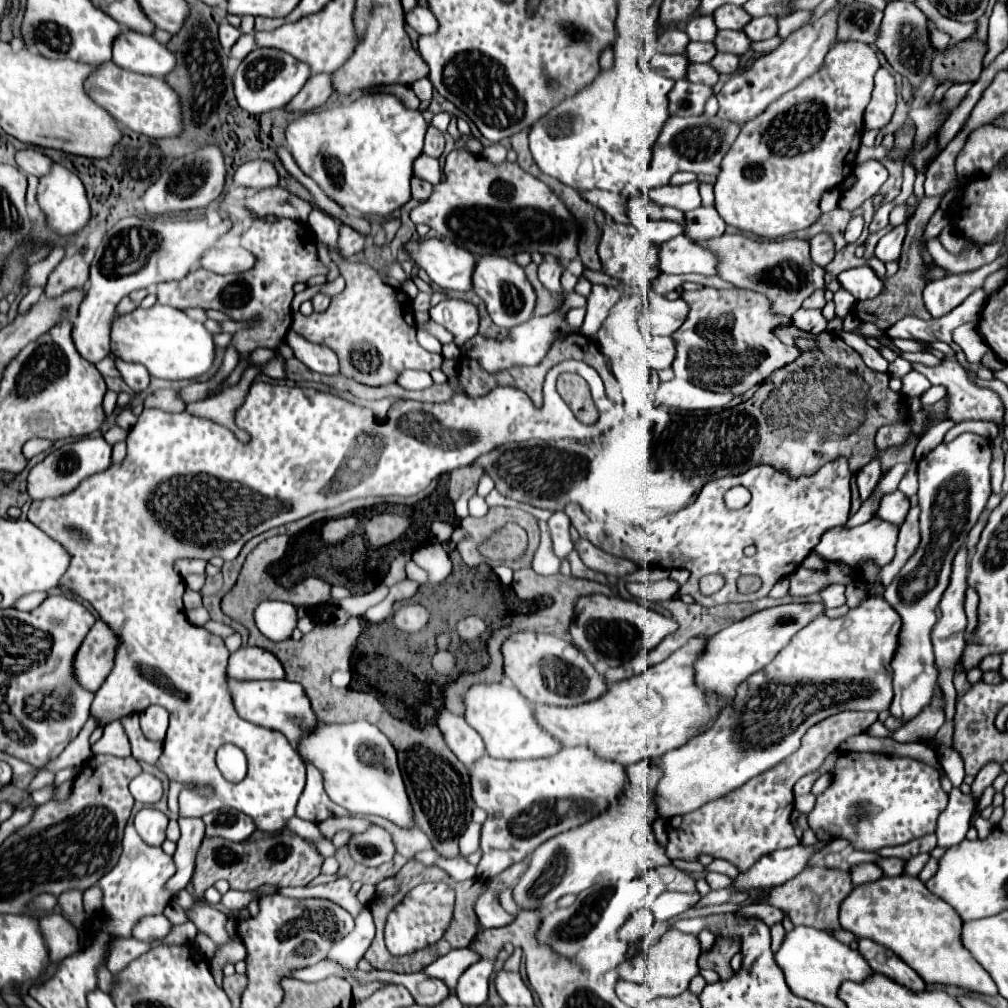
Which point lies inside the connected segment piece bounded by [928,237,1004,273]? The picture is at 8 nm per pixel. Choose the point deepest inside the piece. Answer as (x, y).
(980, 255)

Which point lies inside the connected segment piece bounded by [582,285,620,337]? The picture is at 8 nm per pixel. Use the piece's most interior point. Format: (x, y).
(601, 299)

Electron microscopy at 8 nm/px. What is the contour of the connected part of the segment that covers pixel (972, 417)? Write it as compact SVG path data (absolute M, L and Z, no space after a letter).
M942 359L940 365L936 367L926 367L922 363L912 363L912 369L922 373L922 375L928 375L928 381L932 385L944 385L948 387L948 395L950 395L950 405L948 405L948 419L952 421L992 421L992 423L1002 423L1002 417L1004 417L1004 405L1002 405L1002 399L996 391L990 391L990 389L982 389L982 387L976 387L974 385L974 379L966 373L966 369L956 363L956 361L950 361L950 359Z

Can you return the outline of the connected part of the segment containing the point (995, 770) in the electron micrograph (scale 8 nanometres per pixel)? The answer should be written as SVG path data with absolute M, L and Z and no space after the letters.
M996 761L986 763L986 765L980 769L980 773L976 775L974 783L972 783L972 795L978 799L978 797L982 795L982 791L984 791L986 787L990 787L1000 773L1002 773L1002 765L1000 765L1000 763L996 763Z

